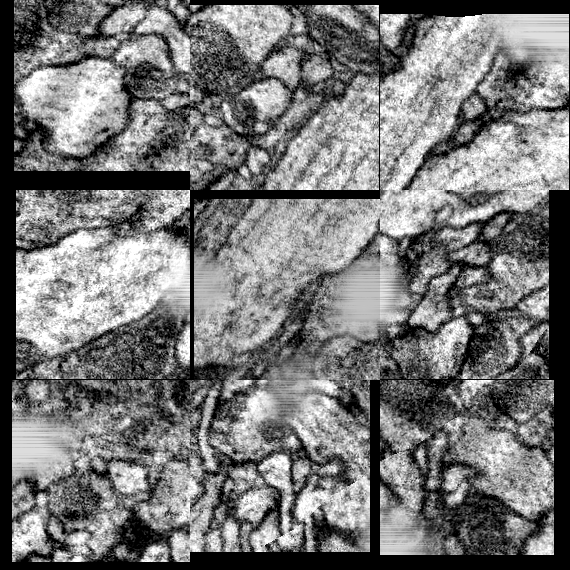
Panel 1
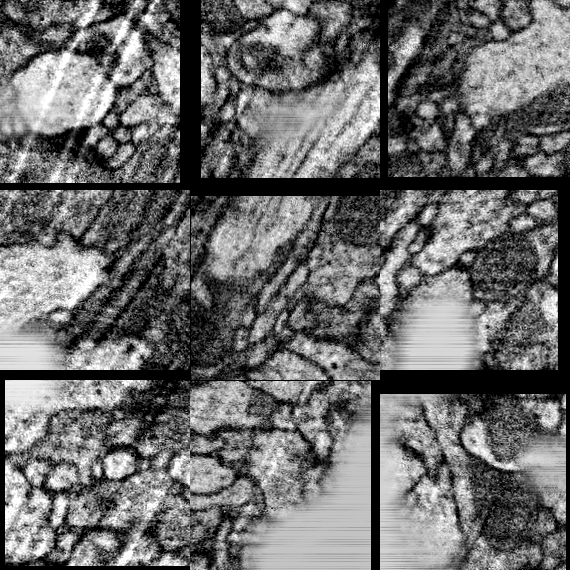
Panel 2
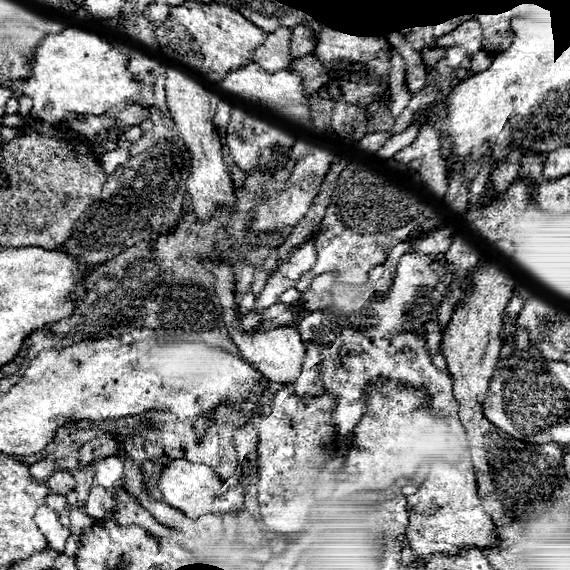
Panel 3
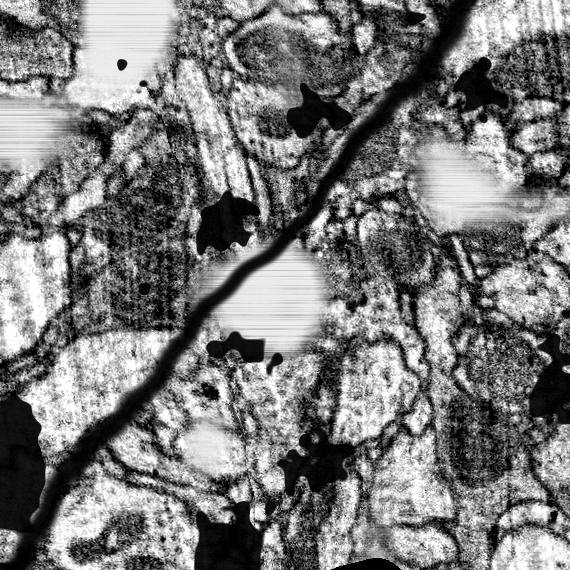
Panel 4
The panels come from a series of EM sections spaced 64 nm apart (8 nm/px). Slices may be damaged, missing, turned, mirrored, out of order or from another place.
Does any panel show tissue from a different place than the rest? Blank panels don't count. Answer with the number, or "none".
none

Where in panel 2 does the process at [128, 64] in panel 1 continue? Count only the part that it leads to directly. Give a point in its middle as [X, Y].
[120, 42]

